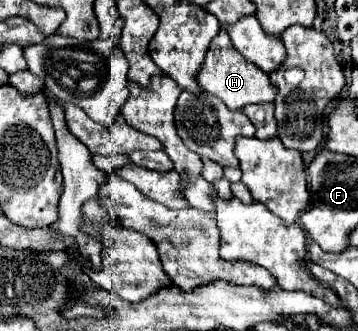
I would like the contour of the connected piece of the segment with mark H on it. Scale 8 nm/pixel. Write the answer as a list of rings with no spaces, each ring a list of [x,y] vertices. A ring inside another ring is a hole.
[[[220,28],[218,36],[212,40],[206,60],[204,60],[196,80],[204,92],[218,96],[230,110],[238,110],[238,108],[244,108],[246,104],[254,104],[254,102],[256,104],[258,102],[274,102],[274,98],[276,98],[276,88],[272,86],[268,74],[260,72],[260,68],[256,68],[256,64],[246,60],[234,48],[234,44],[224,28]]]

